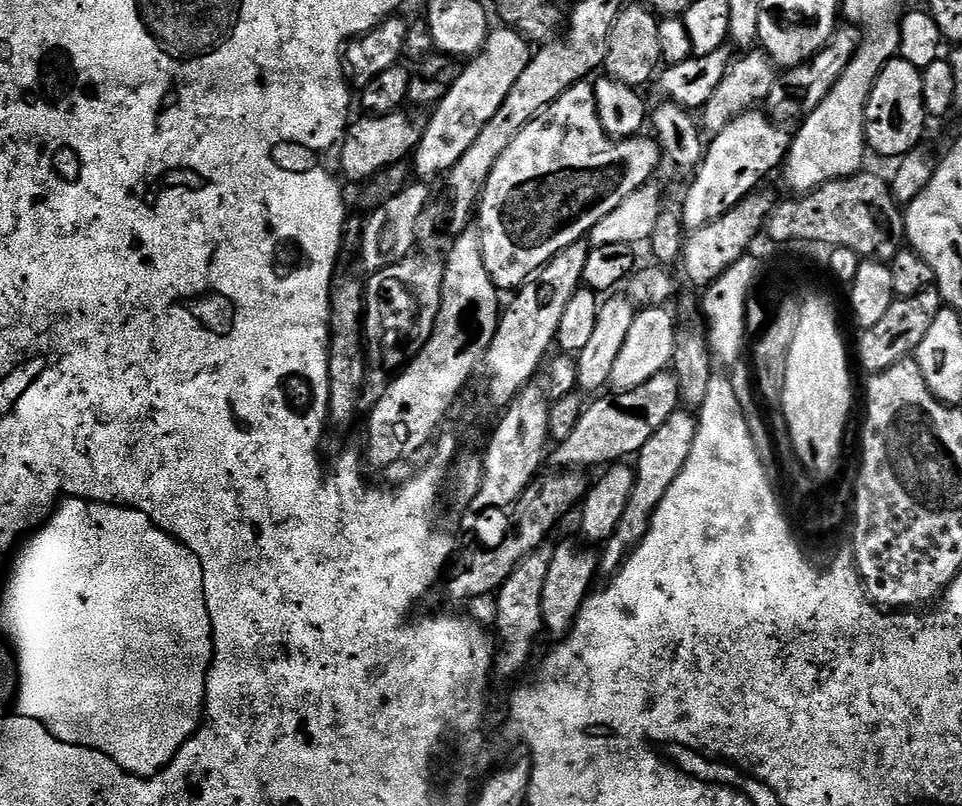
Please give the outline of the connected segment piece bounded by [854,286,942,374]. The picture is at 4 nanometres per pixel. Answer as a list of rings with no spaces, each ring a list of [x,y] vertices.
[[[929,286],[913,296],[901,296],[892,303],[890,310],[870,329],[861,331],[860,345],[854,348],[854,356],[860,359],[860,364],[865,368],[865,373],[875,374],[894,366],[902,360],[907,360],[915,353],[922,338],[930,331],[934,318],[938,318],[942,307],[940,289]]]

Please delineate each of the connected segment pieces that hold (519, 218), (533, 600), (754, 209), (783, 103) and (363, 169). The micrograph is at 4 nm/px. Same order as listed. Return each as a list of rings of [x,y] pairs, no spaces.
[[[588,82],[575,84],[570,90],[563,92],[549,108],[545,108],[543,112],[538,113],[516,135],[514,142],[510,142],[510,146],[506,146],[506,150],[500,155],[498,162],[494,162],[494,166],[490,170],[490,178],[484,184],[484,191],[480,193],[478,201],[478,213],[480,212],[478,227],[480,229],[480,241],[482,242],[482,262],[486,262],[486,270],[493,282],[496,283],[497,289],[512,288],[511,290],[516,290],[519,289],[520,285],[527,284],[529,279],[535,277],[542,266],[546,266],[558,253],[566,250],[566,246],[581,243],[587,237],[588,231],[594,226],[598,226],[598,222],[602,222],[602,218],[606,218],[606,214],[610,214],[610,210],[622,206],[622,202],[626,202],[626,198],[630,198],[630,194],[634,194],[651,181],[648,179],[655,174],[656,167],[659,166],[660,162],[662,163],[662,153],[660,145],[651,139],[648,141],[646,137],[647,135],[644,134],[620,139],[607,136],[596,113],[596,89]]]
[[[543,546],[531,552],[527,558],[506,578],[506,582],[495,593],[496,632],[500,635],[494,652],[494,672],[499,676],[516,676],[528,664],[532,656],[532,643],[539,638],[544,628],[542,618],[542,582],[546,582],[546,570],[550,570],[552,548]]]
[[[753,194],[747,196],[734,210],[727,212],[722,218],[694,230],[684,241],[684,255],[682,265],[684,272],[700,287],[707,289],[723,272],[730,270],[730,266],[745,255],[744,252],[752,244],[756,235],[761,235],[765,227],[765,220],[771,214],[774,200],[768,196]]]
[[[837,27],[829,38],[826,48],[818,50],[818,54],[814,54],[806,63],[787,69],[776,79],[766,101],[767,115],[777,122],[803,121],[804,117],[809,116],[820,105],[822,98],[826,98],[826,94],[830,94],[834,82],[838,82],[838,78],[842,78],[861,39],[861,33],[855,27]]]
[[[401,110],[385,116],[364,114],[361,120],[353,119],[345,128],[344,139],[338,145],[340,168],[345,176],[343,179],[365,182],[384,167],[407,161],[415,153],[424,133],[426,120],[423,115],[420,116],[411,116],[408,110]]]

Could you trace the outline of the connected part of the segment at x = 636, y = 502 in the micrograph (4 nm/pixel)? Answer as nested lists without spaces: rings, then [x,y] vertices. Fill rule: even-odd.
[[[677,410],[670,414],[670,418],[666,418],[666,422],[662,422],[662,426],[658,426],[658,431],[650,437],[650,442],[642,446],[634,460],[636,481],[630,494],[630,502],[626,502],[626,514],[622,514],[622,522],[618,522],[611,538],[602,548],[599,566],[601,573],[615,574],[628,559],[628,555],[640,545],[642,538],[646,538],[650,522],[662,498],[666,498],[666,490],[674,486],[674,478],[682,474],[682,466],[686,466],[686,458],[690,458],[690,450],[694,450],[697,423],[697,417],[691,411]]]

